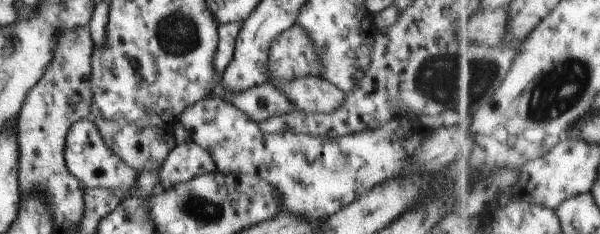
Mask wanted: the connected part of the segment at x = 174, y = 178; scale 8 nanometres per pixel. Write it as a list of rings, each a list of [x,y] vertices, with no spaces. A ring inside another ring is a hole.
[[[189,140],[187,143],[174,144],[174,148],[166,155],[157,171],[156,189],[157,191],[171,189],[217,169],[211,156],[195,142]]]

